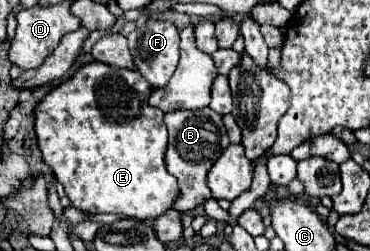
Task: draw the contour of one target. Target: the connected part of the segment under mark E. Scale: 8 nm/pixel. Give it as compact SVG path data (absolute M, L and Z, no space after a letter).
M102 62L84 64L70 80L52 88L34 108L34 130L42 160L50 166L56 180L64 186L72 206L96 214L124 214L134 220L154 220L178 198L178 182L168 174L164 164L164 152L168 144L168 132L164 126L164 112L148 104L150 88L146 92L134 92L122 84L122 76L140 76L138 70L126 70L108 66Z

